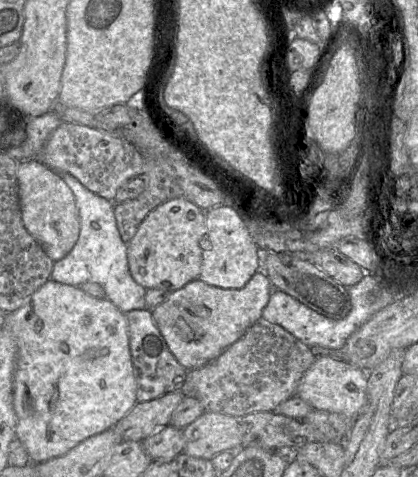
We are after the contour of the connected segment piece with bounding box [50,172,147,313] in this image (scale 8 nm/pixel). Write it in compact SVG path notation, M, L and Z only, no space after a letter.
M58 172L74 194L80 217L80 233L72 250L62 259L54 262L50 279L72 286L85 282L101 285L106 298L123 313L145 309L146 290L132 277L127 259L127 244L123 242L114 214L114 202L109 201L89 189L67 172Z

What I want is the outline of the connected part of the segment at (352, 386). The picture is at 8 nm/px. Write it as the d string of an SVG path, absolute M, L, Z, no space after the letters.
M317 356L313 365L301 379L296 396L313 409L356 418L367 403L368 373L353 367L340 357Z

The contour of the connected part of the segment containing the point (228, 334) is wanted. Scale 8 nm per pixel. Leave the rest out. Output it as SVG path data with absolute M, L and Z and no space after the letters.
M257 271L240 289L225 289L209 285L200 279L170 292L167 299L151 310L153 320L161 332L170 352L187 370L204 366L215 360L225 349L239 340L246 331L262 318L262 311L269 302L272 284L263 271Z

